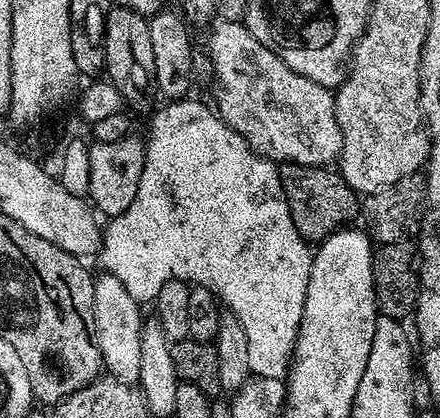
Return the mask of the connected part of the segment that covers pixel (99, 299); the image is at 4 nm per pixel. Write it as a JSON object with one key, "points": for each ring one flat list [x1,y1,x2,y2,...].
{"points":[[100,274,93,279,94,286,94,326,100,359,107,375,114,376,127,384,136,384,141,369,141,343,143,323,141,305,118,282,118,278]]}

